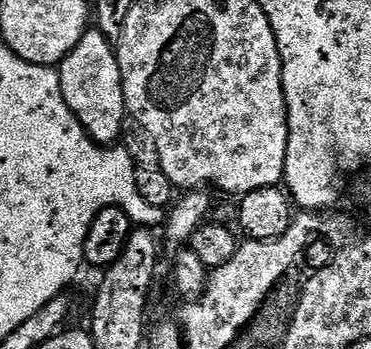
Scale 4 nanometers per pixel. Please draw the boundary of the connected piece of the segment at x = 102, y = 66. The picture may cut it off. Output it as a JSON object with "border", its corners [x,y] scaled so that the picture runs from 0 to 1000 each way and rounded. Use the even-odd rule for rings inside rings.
{"border":[[[267,83],[226,92],[221,117],[191,155],[159,183],[162,241],[178,295],[210,335],[210,347],[237,375],[256,410],[302,415],[334,364],[334,341],[348,338],[345,301],[334,275],[334,209],[326,172],[313,169],[305,126]]]}

